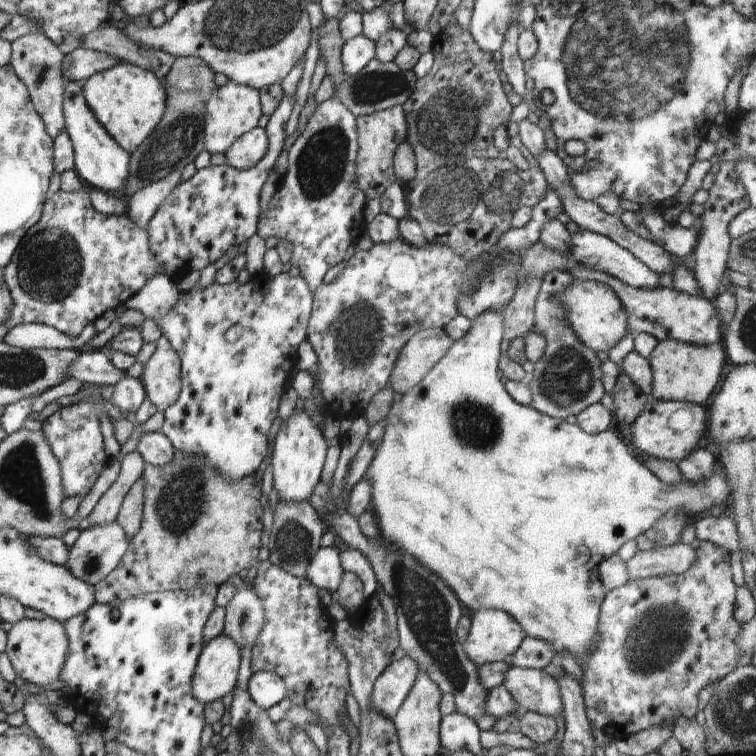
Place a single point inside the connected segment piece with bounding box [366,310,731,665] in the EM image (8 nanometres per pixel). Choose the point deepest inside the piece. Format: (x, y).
(513, 509)

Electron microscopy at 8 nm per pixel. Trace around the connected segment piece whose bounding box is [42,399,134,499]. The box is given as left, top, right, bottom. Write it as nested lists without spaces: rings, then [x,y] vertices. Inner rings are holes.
[[[103,399],[102,402],[104,406],[94,406],[92,400],[81,400],[78,404],[62,407],[43,423],[44,436],[48,438],[52,452],[55,453],[62,466],[64,492],[67,493],[68,498],[80,496],[84,499],[88,496],[101,472],[108,465],[110,457],[106,456],[104,449],[100,412],[106,410],[111,421],[120,420],[120,418],[131,418],[134,421],[134,414],[121,412],[111,401]]]

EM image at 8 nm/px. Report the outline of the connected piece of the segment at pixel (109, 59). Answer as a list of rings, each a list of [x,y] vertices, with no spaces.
[[[80,47],[64,56],[61,68],[66,68],[68,82],[72,80],[86,81],[90,76],[104,72],[104,70],[110,69],[120,62],[122,62],[120,58],[110,56],[106,52],[92,51]]]

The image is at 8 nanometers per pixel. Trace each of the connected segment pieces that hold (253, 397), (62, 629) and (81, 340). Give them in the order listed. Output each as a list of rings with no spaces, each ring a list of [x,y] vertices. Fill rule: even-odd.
[[[282,272],[271,277],[270,280],[258,280],[258,278],[252,277],[246,284],[239,284],[235,281],[232,284],[220,285],[214,282],[210,286],[206,286],[206,288],[195,285],[188,292],[179,292],[178,302],[174,304],[174,308],[162,320],[156,322],[158,328],[162,330],[163,336],[180,356],[182,366],[181,392],[178,400],[166,408],[164,426],[162,426],[161,430],[170,440],[175,450],[204,456],[226,480],[232,480],[232,482],[238,482],[238,480],[242,480],[242,478],[258,471],[268,454],[269,434],[274,420],[278,417],[282,395],[288,392],[291,387],[290,376],[295,368],[296,360],[298,360],[298,348],[307,336],[312,306],[314,306],[314,294],[308,288],[308,282],[301,275],[290,276],[288,272]]]
[[[25,617],[10,628],[7,638],[4,653],[8,656],[17,676],[38,686],[46,686],[60,678],[70,651],[67,628],[62,622],[49,617],[44,620],[30,620]]]
[[[18,324],[11,331],[10,342],[22,349],[73,349],[81,352],[96,334],[95,324],[88,324],[76,338],[70,338],[47,325]]]

